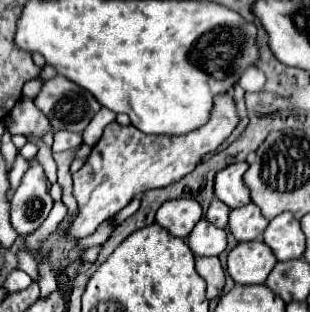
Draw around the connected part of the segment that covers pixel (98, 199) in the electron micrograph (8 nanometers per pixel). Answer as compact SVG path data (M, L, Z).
M219 95L211 111L211 119L199 127L179 137L157 137L145 135L133 125L121 127L119 123L109 123L103 131L99 143L91 149L87 163L73 173L73 197L77 199L77 215L63 229L73 239L83 239L109 219L119 213L135 195L145 193L155 187L167 187L195 169L205 153L215 151L237 127L239 115L231 95Z

